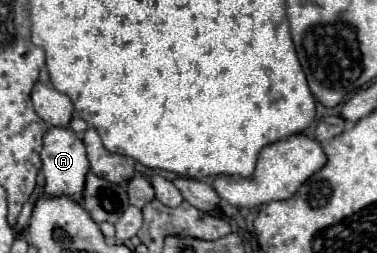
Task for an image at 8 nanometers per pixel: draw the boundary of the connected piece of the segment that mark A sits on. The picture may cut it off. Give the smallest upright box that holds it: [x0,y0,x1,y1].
[41,127,89,201]

